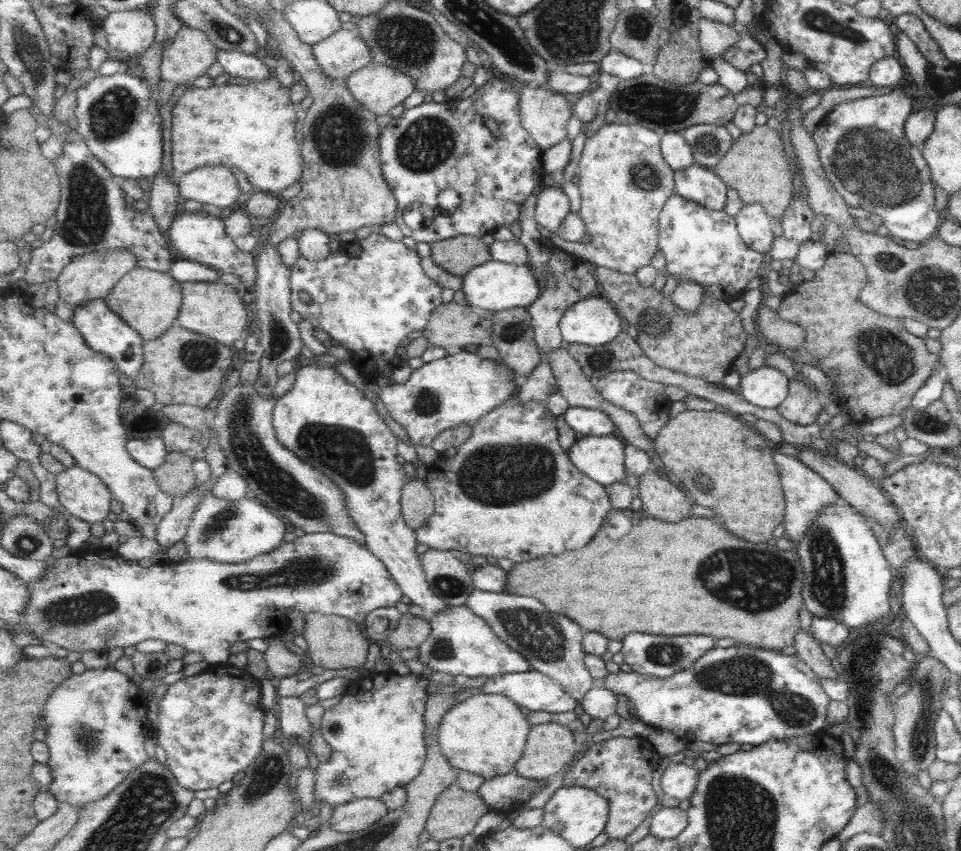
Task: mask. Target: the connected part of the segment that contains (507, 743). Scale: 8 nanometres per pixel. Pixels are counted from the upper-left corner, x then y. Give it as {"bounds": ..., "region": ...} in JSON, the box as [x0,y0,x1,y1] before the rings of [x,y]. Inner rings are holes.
{"bounds":[439,691,531,780],"region":[[[478,691],[464,701],[457,703],[448,714],[445,714],[439,730],[439,740],[441,750],[443,750],[447,759],[451,761],[453,767],[479,774],[487,780],[509,774],[517,769],[516,764],[521,760],[525,749],[528,747],[531,730],[531,723],[527,719],[527,715],[523,714],[521,705],[517,704],[517,701],[511,699],[509,695]]]}

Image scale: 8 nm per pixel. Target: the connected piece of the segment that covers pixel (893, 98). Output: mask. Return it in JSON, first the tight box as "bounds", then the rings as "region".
{"bounds":[810,86,941,245],"region":[[[896,86],[881,96],[867,96],[833,105],[810,134],[817,149],[821,168],[845,205],[848,208],[861,208],[879,216],[889,236],[908,245],[916,245],[929,239],[939,226],[941,217],[933,206],[934,182],[931,180],[929,167],[921,156],[920,146],[911,144],[904,135],[903,124],[916,107],[916,102]]]}

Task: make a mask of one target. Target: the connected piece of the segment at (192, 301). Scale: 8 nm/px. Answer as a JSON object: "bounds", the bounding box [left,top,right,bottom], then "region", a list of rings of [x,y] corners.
{"bounds":[177,282,252,347],"region":[[[185,282],[182,284],[184,292],[183,306],[177,323],[191,329],[193,332],[204,333],[213,340],[231,347],[239,338],[244,339],[246,329],[252,327],[252,311],[237,294],[237,286],[217,283]]]}

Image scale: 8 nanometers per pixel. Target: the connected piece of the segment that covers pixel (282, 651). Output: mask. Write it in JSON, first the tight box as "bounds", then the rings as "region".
{"bounds":[264,637,304,679],"region":[[[279,637],[268,640],[264,660],[269,674],[275,679],[296,675],[304,669],[303,660],[288,650]]]}

